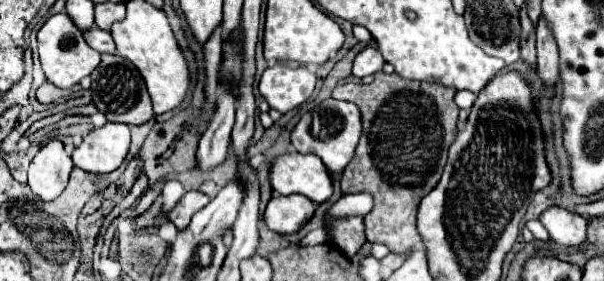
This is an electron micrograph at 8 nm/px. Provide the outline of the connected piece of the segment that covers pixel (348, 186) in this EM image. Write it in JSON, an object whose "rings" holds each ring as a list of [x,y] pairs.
{"rings":[[[377,72],[371,84],[343,84],[333,90],[335,100],[353,102],[361,112],[363,134],[355,150],[355,158],[347,164],[347,170],[343,170],[341,190],[343,194],[369,192],[373,196],[375,206],[365,216],[367,242],[385,244],[395,254],[405,254],[421,242],[417,232],[417,210],[421,198],[437,186],[447,162],[447,150],[457,134],[459,108],[453,100],[455,94],[457,90],[449,86],[435,86],[435,82],[411,82],[397,74],[383,72]]]}

